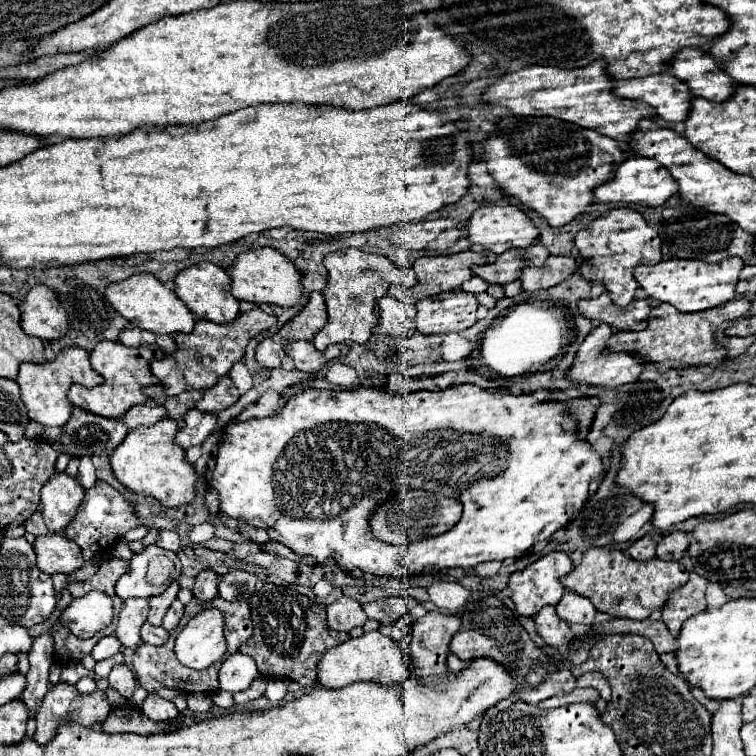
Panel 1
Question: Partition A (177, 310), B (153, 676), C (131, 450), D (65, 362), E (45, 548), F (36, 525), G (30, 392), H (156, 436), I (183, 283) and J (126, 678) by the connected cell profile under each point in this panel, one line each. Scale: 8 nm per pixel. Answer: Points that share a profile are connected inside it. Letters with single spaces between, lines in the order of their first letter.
A
B
C H
D G
E
F
I
J

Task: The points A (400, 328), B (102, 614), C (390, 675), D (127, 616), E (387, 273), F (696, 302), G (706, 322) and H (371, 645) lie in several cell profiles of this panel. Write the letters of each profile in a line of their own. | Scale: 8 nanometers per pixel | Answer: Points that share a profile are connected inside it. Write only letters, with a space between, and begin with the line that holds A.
A
B
C H
D
E
F
G

